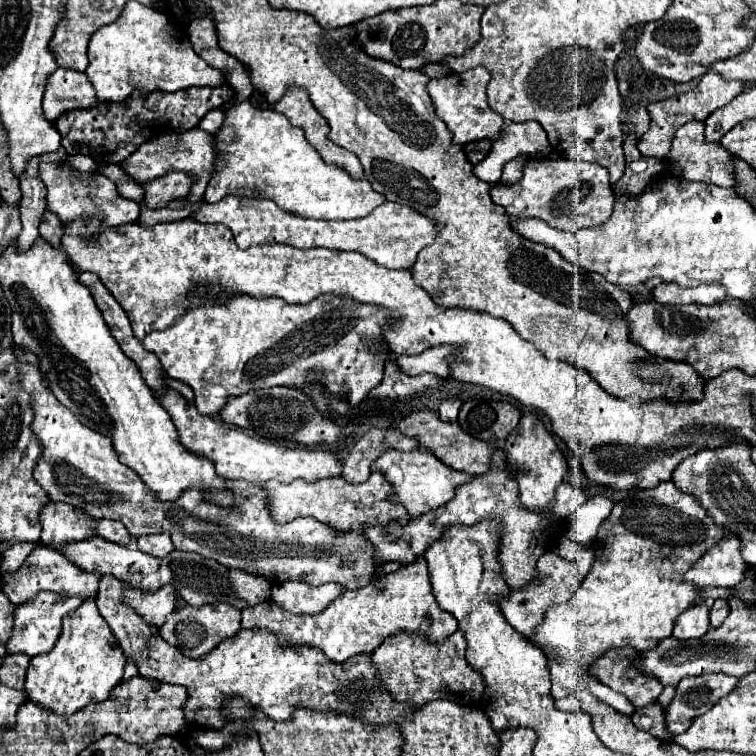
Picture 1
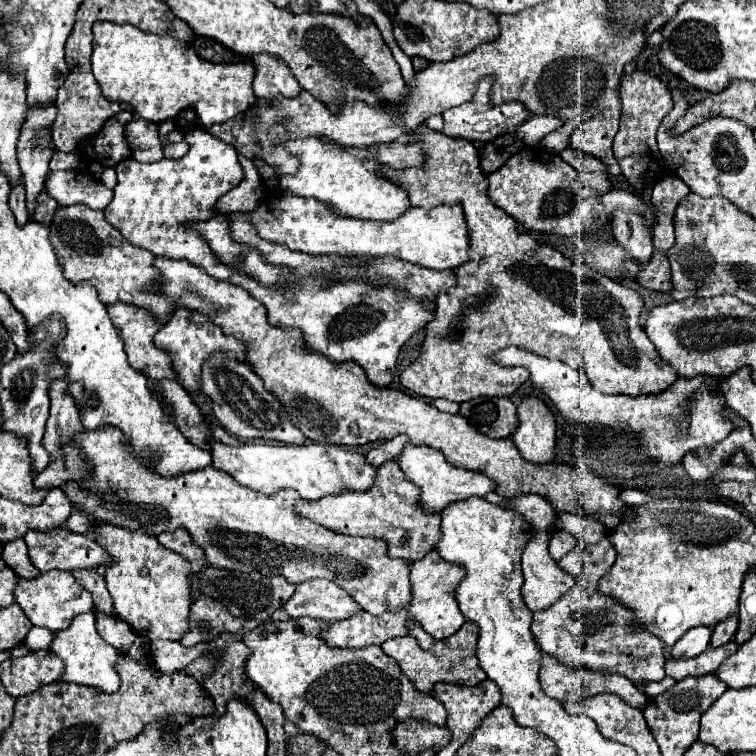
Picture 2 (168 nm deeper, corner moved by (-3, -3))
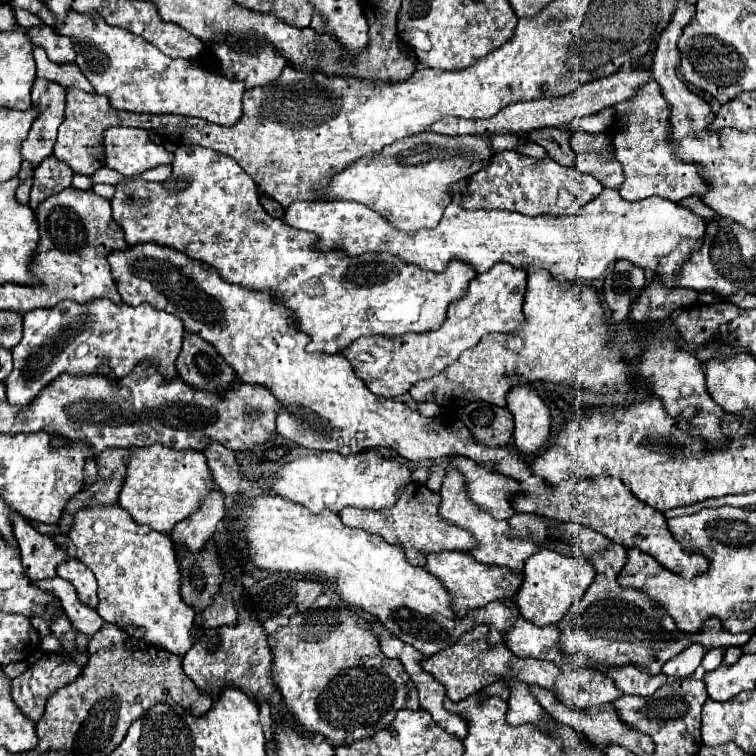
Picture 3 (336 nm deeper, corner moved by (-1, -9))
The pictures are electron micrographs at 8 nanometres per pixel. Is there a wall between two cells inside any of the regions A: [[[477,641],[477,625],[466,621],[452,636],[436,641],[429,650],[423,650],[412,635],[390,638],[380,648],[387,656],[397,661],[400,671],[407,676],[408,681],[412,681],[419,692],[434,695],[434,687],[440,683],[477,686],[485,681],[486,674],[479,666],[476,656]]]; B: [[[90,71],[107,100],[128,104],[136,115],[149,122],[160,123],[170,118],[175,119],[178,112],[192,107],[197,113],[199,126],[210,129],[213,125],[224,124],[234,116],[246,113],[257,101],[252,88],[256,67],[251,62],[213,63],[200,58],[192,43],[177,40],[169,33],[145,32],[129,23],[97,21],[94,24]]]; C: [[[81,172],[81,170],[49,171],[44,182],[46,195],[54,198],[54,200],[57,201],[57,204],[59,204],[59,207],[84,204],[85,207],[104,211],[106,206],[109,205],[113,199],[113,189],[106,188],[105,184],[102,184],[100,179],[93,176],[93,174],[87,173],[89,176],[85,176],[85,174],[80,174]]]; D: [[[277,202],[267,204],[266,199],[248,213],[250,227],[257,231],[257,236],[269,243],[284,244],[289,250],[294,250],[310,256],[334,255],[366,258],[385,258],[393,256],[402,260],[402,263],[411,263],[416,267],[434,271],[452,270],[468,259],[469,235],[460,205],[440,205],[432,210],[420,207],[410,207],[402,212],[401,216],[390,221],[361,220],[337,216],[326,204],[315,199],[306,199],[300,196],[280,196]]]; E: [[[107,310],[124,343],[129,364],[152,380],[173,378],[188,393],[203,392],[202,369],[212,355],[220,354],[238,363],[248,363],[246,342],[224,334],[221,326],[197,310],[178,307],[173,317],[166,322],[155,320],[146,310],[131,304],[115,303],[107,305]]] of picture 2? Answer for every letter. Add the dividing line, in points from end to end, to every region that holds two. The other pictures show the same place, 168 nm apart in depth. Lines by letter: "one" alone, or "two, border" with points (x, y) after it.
A: one
B: one
C: one
D: one
E: two, border (164, 322), (154, 334), (152, 341), (171, 358), (170, 368), (176, 378)

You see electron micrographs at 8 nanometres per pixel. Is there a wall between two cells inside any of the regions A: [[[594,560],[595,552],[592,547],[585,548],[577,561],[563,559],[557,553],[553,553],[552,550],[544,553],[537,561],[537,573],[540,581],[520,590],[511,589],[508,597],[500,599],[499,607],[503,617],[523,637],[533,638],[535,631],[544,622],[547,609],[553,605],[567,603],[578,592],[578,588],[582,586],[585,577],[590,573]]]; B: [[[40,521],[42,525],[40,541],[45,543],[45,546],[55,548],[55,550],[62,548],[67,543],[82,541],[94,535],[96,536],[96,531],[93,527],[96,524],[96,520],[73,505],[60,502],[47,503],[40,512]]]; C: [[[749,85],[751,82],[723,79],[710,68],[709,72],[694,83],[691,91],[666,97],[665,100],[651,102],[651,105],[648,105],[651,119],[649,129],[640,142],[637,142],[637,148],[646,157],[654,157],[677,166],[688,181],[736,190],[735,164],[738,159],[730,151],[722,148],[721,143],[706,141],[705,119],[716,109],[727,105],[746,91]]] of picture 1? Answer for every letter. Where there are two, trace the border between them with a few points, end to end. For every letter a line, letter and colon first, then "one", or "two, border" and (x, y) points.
A: one
B: one
C: two, border (704, 121), (689, 120), (686, 122), (671, 138), (665, 160)

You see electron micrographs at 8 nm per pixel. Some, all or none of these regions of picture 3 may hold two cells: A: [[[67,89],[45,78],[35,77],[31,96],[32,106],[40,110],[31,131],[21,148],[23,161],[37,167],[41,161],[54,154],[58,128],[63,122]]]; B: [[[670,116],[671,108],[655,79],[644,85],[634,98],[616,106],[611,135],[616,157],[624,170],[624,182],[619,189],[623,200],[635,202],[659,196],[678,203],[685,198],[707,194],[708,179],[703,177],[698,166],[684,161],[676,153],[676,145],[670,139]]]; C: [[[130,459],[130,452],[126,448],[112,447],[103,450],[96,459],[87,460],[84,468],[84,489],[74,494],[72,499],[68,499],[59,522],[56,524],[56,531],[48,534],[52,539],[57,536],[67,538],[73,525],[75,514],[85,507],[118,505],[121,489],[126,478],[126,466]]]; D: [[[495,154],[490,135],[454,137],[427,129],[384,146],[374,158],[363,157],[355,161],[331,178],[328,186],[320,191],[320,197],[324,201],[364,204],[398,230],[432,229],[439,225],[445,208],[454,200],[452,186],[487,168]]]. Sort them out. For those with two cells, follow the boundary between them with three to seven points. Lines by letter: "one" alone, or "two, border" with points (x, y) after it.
A: one
B: one
C: two, border (96, 459), (95, 480), (84, 488)
D: one

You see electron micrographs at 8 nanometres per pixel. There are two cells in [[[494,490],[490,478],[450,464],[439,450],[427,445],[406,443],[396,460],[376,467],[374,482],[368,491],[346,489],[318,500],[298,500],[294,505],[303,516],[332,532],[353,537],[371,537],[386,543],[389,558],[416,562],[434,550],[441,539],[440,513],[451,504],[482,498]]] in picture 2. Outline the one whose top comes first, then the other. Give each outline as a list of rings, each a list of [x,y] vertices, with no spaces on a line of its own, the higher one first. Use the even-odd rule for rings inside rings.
[[[406,443],[401,453],[396,457],[398,467],[414,487],[418,488],[418,509],[427,514],[440,515],[451,504],[472,498],[482,498],[494,490],[494,483],[490,478],[450,464],[445,455],[439,450],[427,445]]]
[[[387,461],[376,467],[374,482],[368,491],[346,489],[338,494],[325,495],[318,500],[298,500],[294,505],[303,516],[332,532],[353,537],[371,537],[386,543],[389,558],[416,562],[434,550],[441,539],[440,515],[418,509],[418,488],[405,479],[397,461]]]

